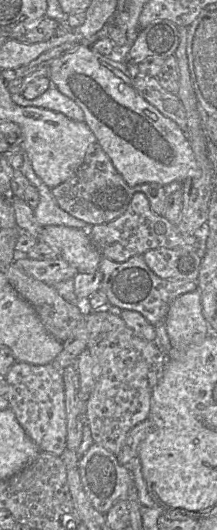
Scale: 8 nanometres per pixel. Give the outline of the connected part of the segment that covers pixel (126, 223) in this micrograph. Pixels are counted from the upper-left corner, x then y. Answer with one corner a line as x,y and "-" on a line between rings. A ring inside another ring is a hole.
141,192
133,195
128,208
121,216
108,223
93,225
90,238
102,257
115,262
125,262
133,256
144,255
148,250
156,248
193,246
200,249
199,238
182,233
176,224
163,215
155,214
151,210
147,196

